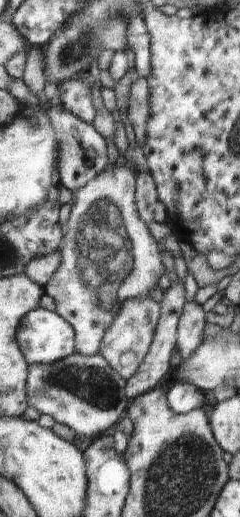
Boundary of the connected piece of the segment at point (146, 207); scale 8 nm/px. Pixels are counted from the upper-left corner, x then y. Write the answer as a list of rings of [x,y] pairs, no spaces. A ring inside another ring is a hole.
[[[138,171],[136,174],[135,204],[139,218],[145,224],[151,224],[151,222],[165,223],[167,221],[167,211],[164,202],[159,200],[153,177],[144,171]]]

